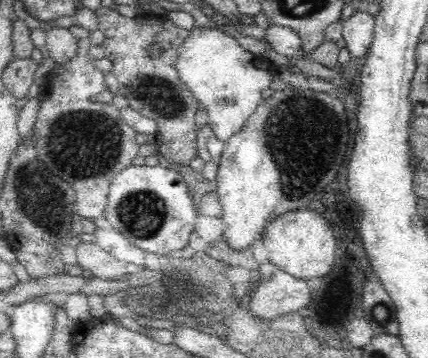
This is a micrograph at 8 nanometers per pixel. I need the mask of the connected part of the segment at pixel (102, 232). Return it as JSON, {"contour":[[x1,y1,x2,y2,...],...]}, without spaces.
{"contour":[[92,220,94,234,93,241,106,252,110,252,116,260,134,264,134,266,146,266,144,262,144,252,130,244,126,237,123,237,107,220]]}

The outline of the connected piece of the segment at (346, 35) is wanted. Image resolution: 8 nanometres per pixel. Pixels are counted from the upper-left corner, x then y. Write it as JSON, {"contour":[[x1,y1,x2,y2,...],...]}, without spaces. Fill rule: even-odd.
{"contour":[[360,8,347,21,342,22,342,38,351,59,362,59,368,54,375,27,375,17]]}

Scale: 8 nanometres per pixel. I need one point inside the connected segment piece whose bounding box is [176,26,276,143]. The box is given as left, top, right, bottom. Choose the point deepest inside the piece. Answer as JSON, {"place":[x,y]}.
{"place":[227,80]}

